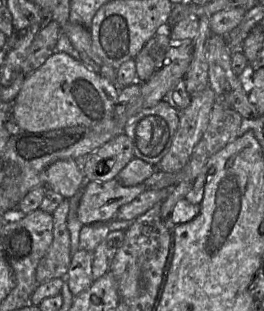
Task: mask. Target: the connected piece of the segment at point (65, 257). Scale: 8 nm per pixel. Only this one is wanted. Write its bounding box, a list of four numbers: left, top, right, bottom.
[36,199,71,285]

